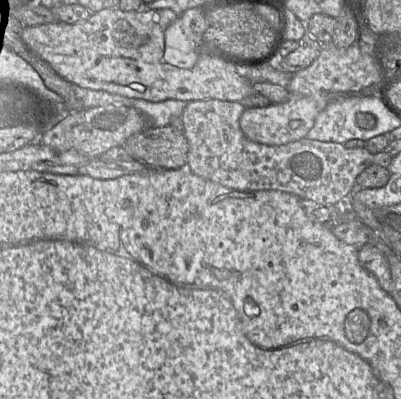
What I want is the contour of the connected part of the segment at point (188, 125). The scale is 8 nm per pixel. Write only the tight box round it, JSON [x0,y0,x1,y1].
[181,100,373,206]

